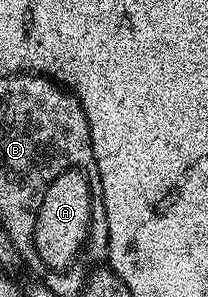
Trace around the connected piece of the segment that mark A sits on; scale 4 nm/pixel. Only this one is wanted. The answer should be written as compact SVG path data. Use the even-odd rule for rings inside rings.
M73 169L62 172L58 178L51 183L42 197L42 205L36 214L34 225L34 245L36 246L37 260L45 263L52 271L64 271L80 255L84 242L88 239L88 230L92 227L92 199L94 203L94 187L88 184L88 179L83 170Z

